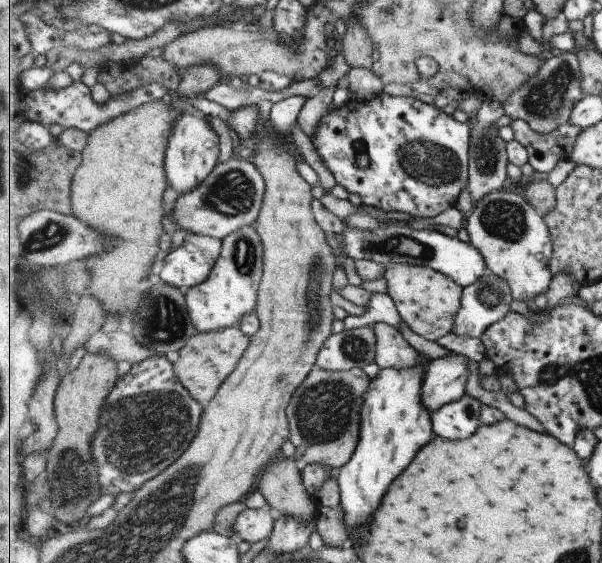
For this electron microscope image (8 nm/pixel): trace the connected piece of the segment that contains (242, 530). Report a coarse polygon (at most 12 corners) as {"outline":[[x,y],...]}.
{"outline":[[247,508],[230,531],[252,545],[272,535],[277,514]]}

